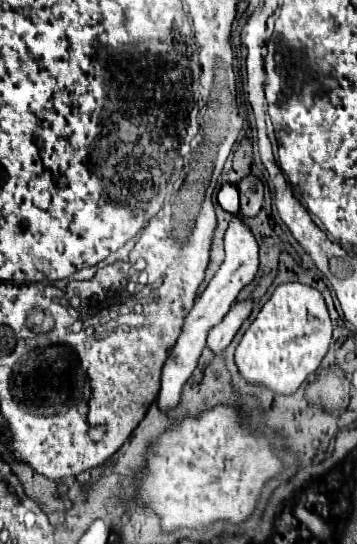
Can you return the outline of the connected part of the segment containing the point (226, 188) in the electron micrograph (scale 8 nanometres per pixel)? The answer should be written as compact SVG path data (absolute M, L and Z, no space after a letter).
M224 183L218 191L218 203L224 211L234 215L234 211L238 211L238 187L234 183Z

